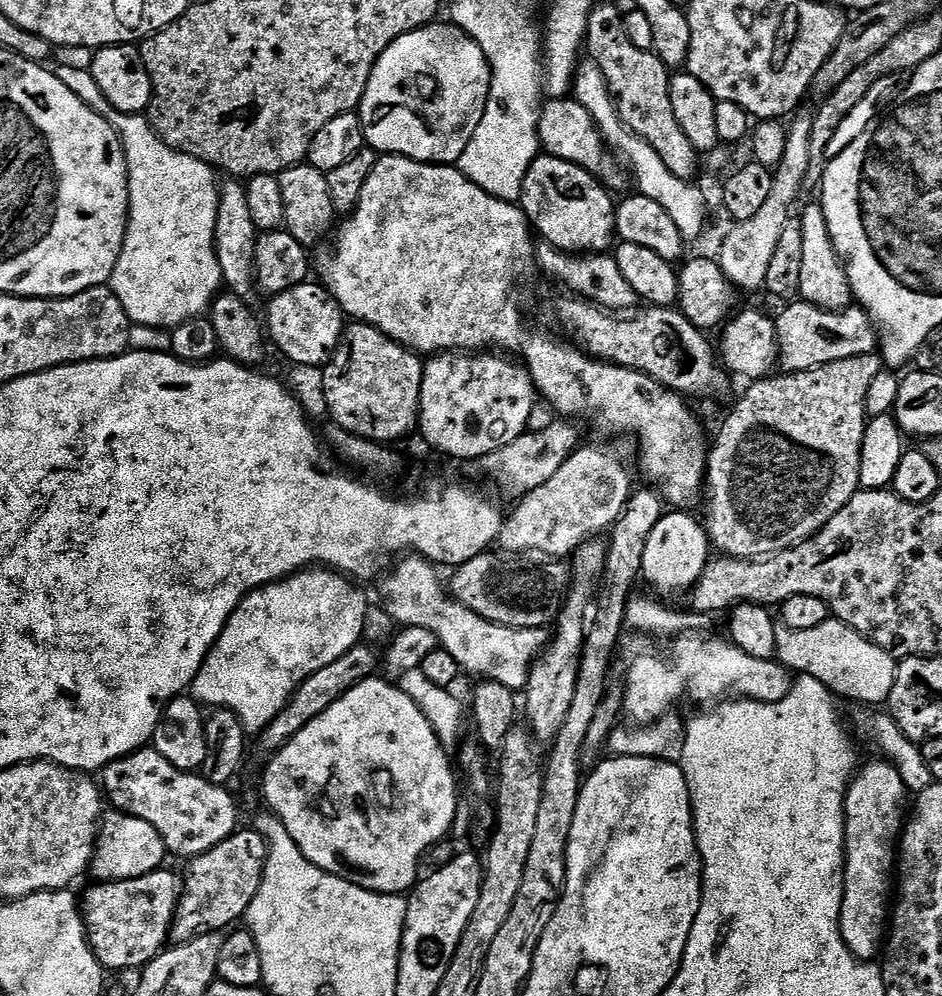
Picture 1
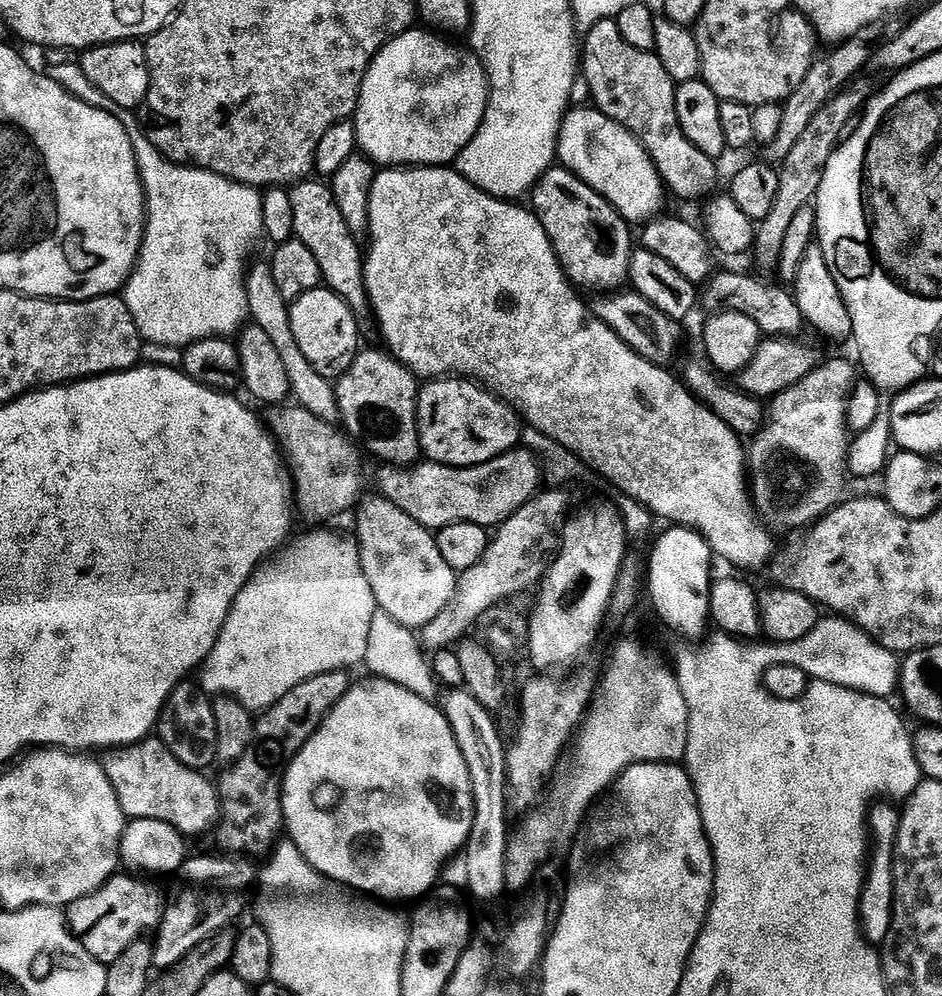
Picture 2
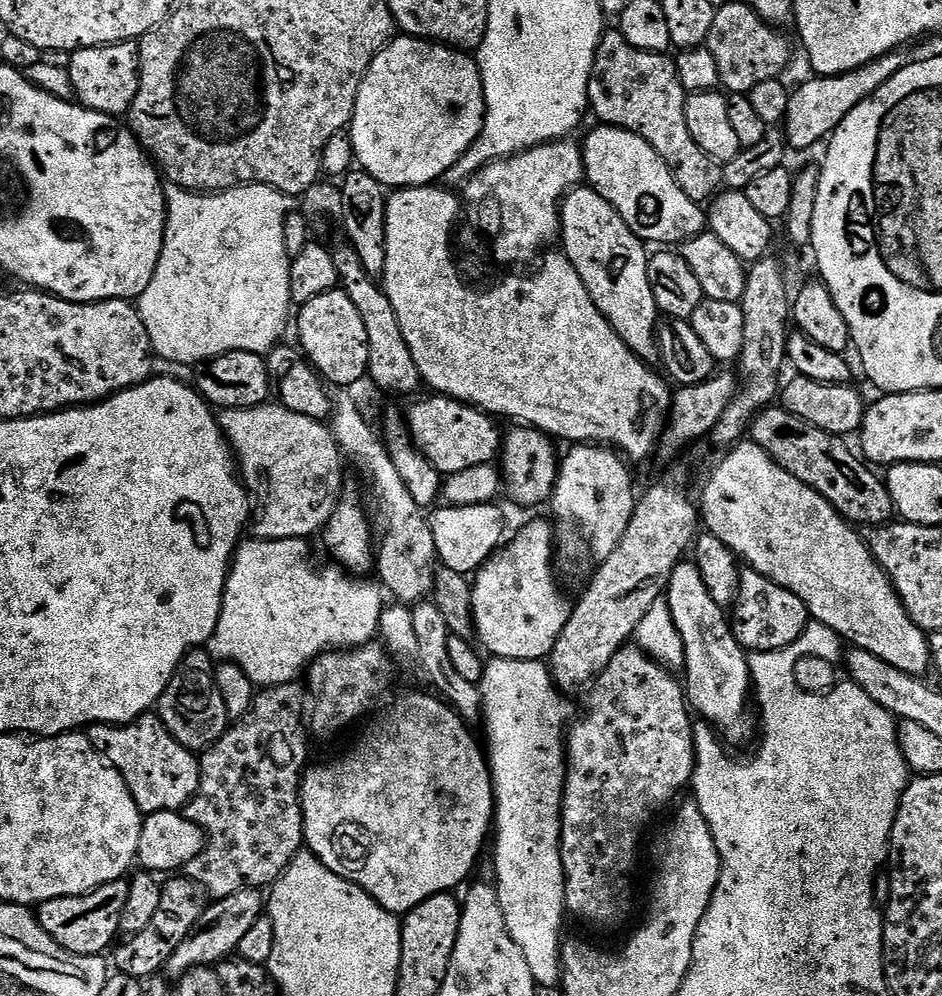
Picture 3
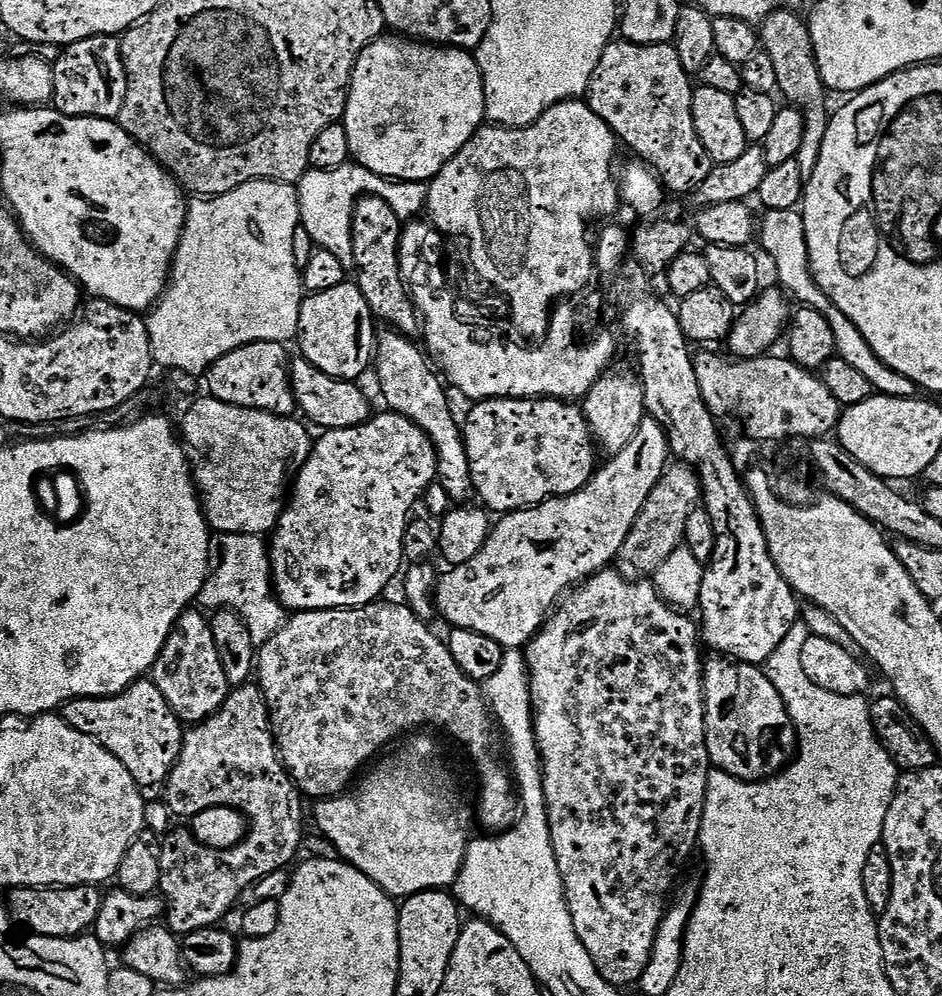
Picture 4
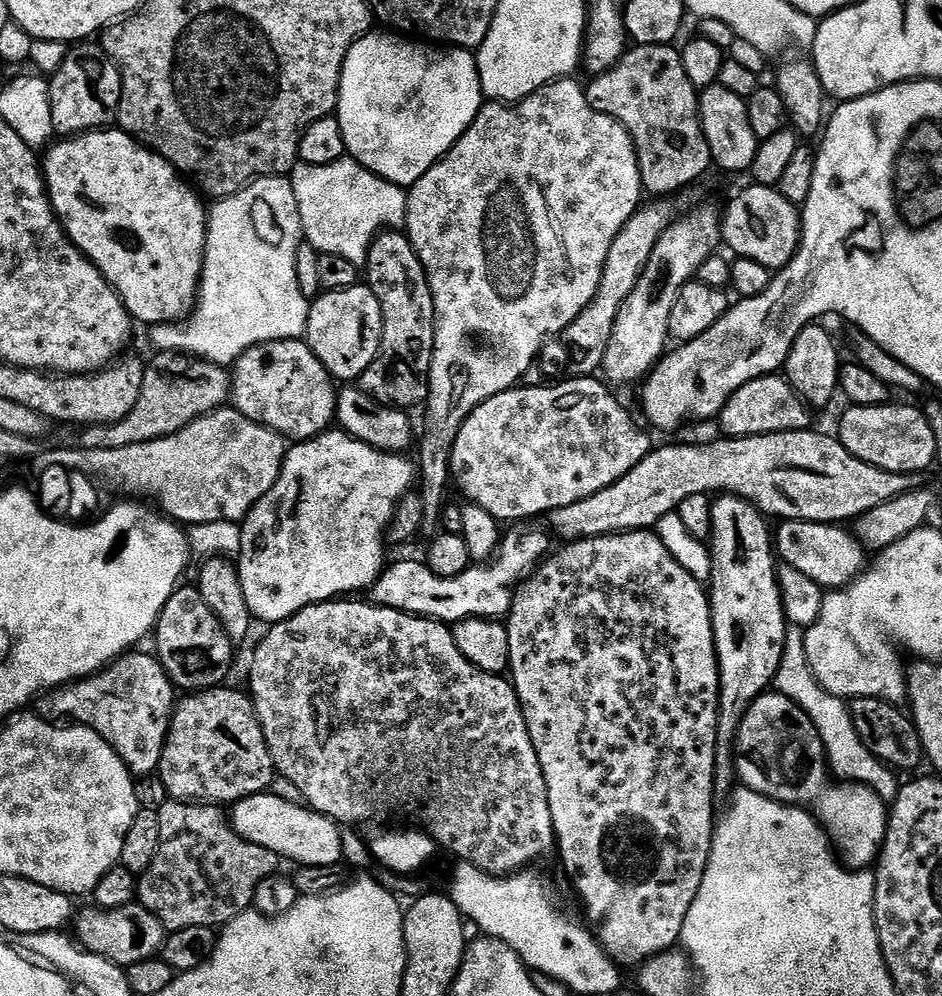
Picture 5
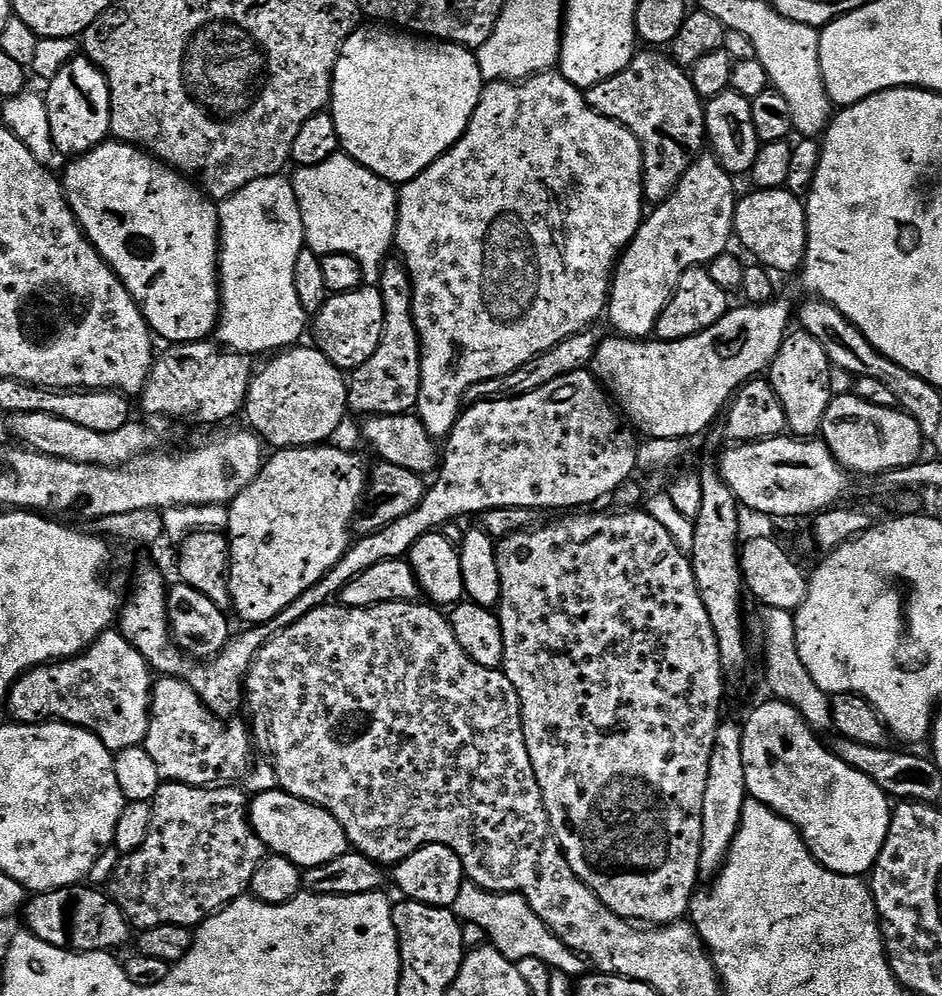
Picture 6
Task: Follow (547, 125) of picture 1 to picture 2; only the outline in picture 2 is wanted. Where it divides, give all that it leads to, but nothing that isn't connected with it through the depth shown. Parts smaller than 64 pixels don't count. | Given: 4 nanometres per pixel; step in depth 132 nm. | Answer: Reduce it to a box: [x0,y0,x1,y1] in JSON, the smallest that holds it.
[558,106,666,226]

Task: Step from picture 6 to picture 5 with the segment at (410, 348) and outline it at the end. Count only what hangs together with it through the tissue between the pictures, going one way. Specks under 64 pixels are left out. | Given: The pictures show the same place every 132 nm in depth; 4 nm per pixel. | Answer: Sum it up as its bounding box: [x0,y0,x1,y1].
[358,230,436,410]

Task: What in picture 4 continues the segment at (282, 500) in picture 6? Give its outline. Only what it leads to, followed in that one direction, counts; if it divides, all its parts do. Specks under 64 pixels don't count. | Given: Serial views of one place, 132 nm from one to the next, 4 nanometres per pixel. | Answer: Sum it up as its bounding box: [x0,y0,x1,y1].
[270,410,437,612]

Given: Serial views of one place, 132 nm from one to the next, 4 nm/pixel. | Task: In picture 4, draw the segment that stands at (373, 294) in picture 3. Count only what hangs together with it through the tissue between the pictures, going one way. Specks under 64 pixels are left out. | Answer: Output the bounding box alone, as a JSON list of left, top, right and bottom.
[374,331,474,501]

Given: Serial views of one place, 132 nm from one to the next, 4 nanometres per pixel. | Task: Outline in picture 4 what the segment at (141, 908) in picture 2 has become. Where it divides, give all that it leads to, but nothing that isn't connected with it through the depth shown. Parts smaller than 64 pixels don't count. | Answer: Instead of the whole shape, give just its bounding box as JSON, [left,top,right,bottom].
[7,884,105,940]

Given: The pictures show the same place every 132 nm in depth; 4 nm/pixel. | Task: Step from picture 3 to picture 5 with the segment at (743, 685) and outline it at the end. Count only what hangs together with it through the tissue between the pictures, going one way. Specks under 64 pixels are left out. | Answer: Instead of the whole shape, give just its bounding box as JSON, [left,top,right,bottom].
[734,690,889,869]

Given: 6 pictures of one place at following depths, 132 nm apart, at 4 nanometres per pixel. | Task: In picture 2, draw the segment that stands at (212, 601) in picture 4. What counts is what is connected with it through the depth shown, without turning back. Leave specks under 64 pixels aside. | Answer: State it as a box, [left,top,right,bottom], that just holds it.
[198,531,378,714]

